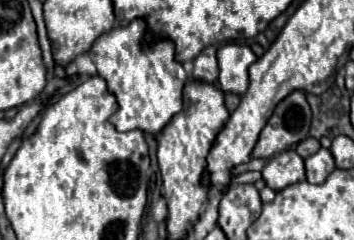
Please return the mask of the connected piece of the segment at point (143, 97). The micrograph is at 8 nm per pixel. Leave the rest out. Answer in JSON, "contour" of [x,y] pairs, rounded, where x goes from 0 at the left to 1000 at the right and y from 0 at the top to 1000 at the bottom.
{"contour":[[[381,79],[359,113],[325,113],[263,179],[251,229],[274,279],[274,304],[302,338],[308,379],[331,404],[336,463],[319,471],[314,513],[336,546],[398,538],[438,563],[483,504],[494,471],[511,463],[511,396],[528,304],[511,263],[494,254],[494,196],[477,163],[449,154],[427,179],[404,179],[410,121],[410,79]]]}

